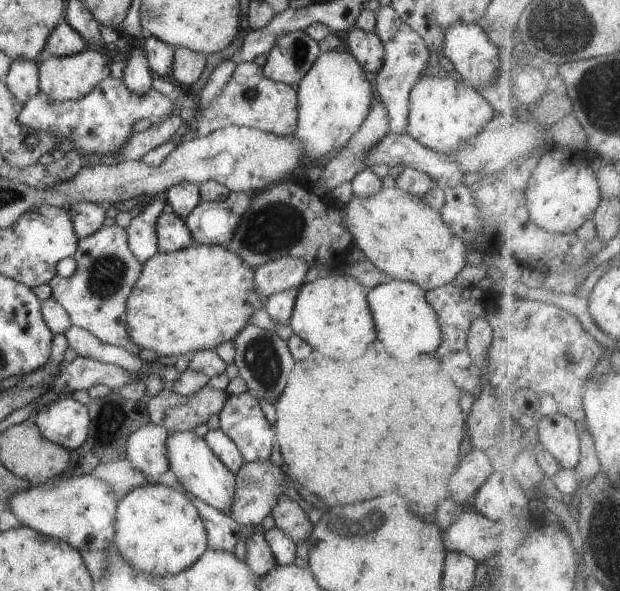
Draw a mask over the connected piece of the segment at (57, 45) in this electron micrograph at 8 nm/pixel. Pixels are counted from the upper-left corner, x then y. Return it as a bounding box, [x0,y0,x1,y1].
[44,23,89,57]

